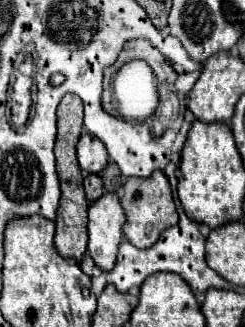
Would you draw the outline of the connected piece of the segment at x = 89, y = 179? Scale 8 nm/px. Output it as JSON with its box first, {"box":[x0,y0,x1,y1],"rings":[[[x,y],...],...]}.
{"box":[83,174,105,202],"rings":[[[87,174],[83,186],[85,186],[85,192],[87,192],[87,200],[89,200],[89,202],[95,202],[95,200],[101,198],[103,192],[105,192],[105,190],[103,190],[103,182],[101,182],[101,178],[99,178],[97,174]]]}

